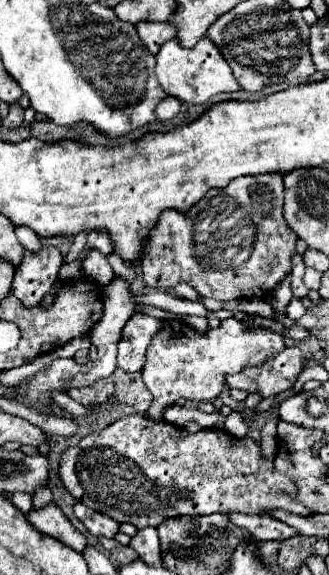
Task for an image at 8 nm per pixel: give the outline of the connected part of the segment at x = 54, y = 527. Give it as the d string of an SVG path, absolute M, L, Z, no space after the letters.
M47 504L41 510L31 510L27 514L27 520L37 530L41 530L43 534L47 534L47 536L63 542L65 546L73 548L79 554L89 546L87 538L65 518L65 514L61 512L61 508L57 508L55 504Z

